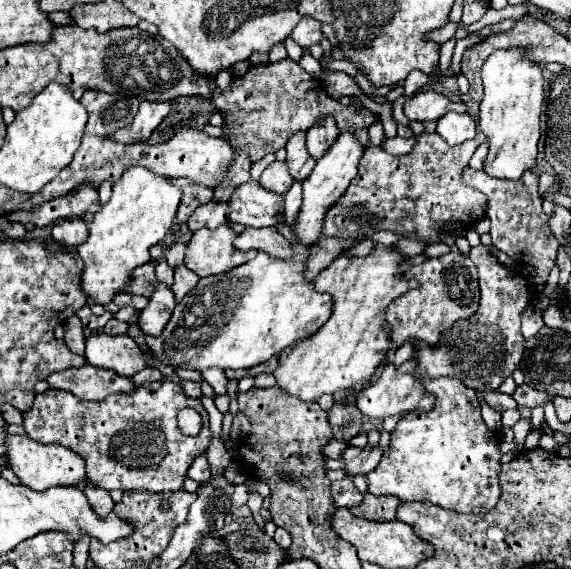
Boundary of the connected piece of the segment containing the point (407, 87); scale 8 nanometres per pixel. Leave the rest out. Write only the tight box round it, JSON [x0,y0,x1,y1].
[403,71,437,97]

